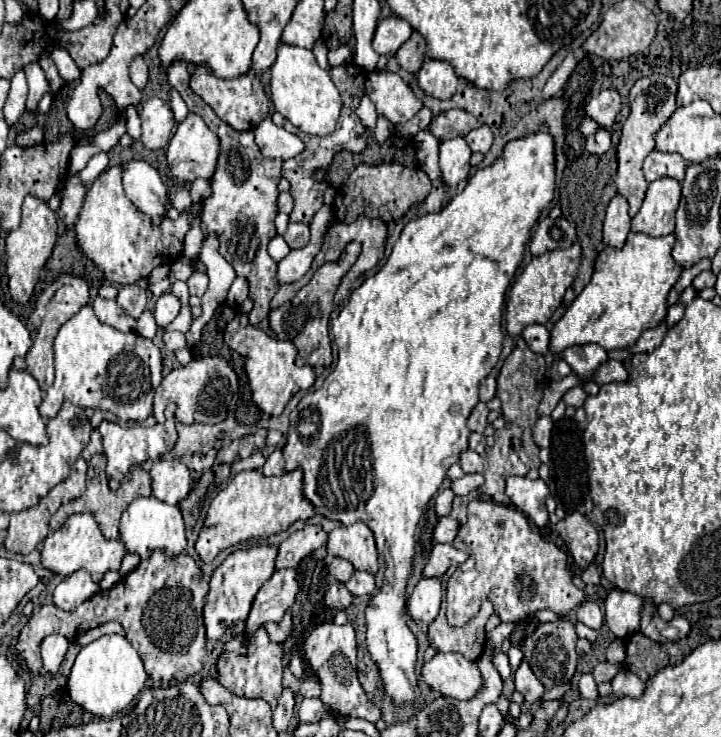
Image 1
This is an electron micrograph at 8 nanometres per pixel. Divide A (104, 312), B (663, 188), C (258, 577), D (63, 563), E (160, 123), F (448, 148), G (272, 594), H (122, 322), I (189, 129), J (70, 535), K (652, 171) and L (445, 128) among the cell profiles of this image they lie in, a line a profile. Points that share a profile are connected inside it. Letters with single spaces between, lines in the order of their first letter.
A H
B
C
D J
E
F
G
I
K
L

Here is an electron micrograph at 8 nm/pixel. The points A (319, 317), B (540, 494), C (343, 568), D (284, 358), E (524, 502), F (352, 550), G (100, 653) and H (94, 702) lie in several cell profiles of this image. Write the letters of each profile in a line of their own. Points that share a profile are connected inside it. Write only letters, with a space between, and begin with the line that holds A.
A
B E
C
D
F
G H

